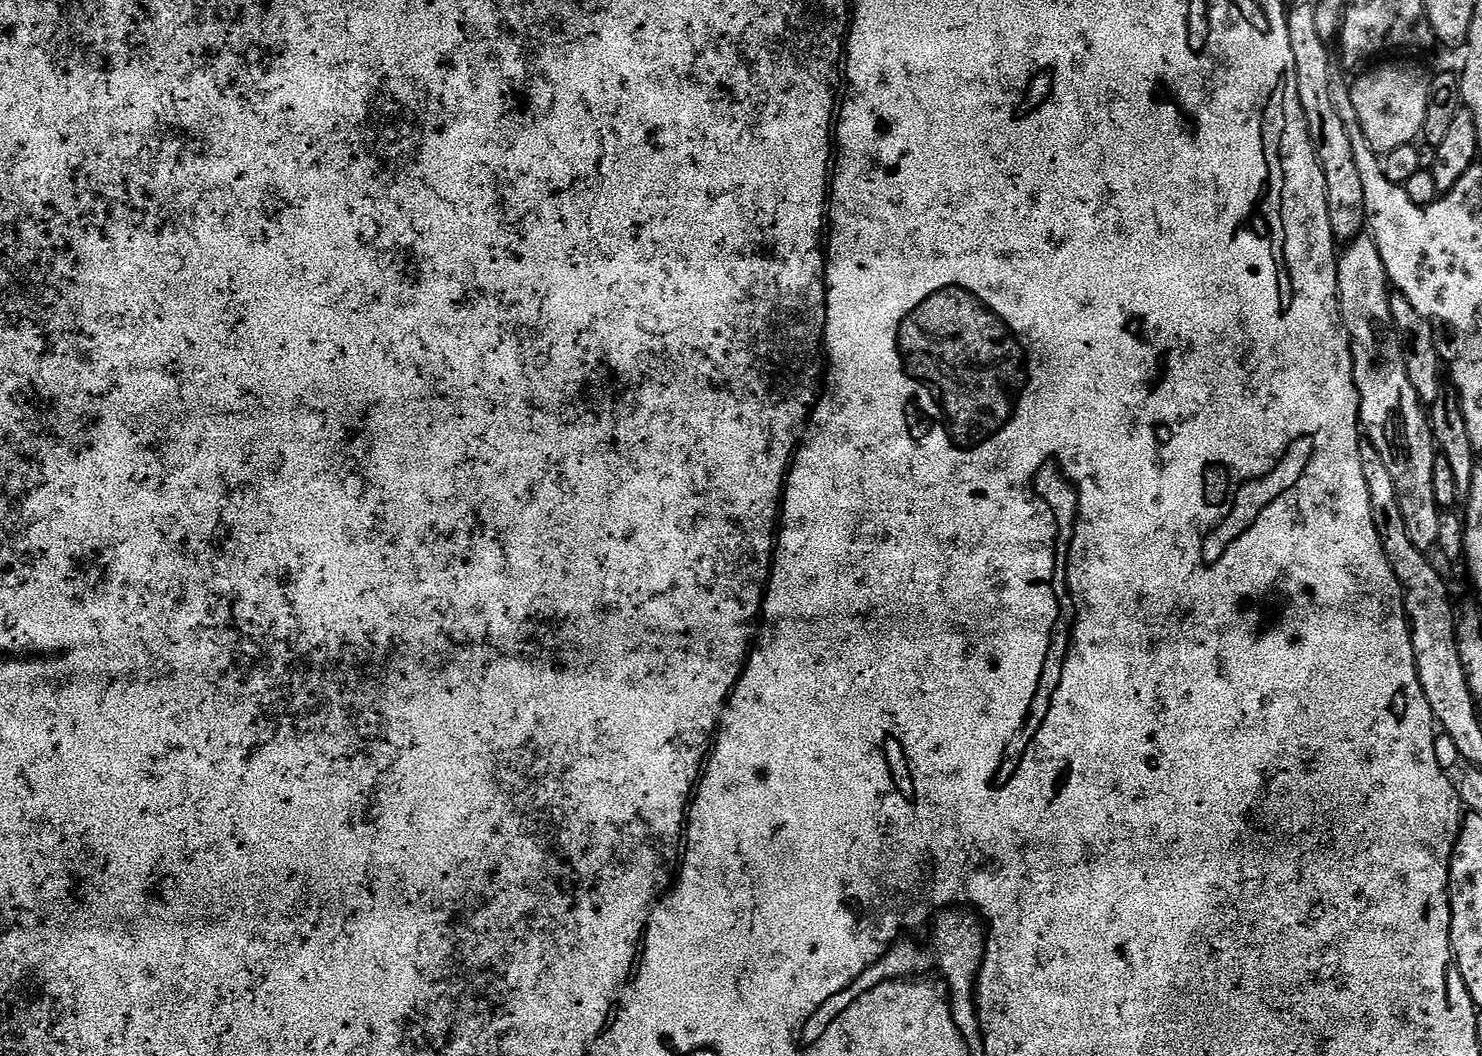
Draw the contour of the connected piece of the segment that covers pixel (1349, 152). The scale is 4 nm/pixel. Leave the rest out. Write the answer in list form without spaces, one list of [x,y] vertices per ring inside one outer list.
[[[1311,3],[1296,4],[1287,9],[1290,30],[1290,51],[1294,53],[1294,70],[1298,78],[1298,102],[1302,102],[1302,114],[1306,118],[1308,133],[1316,151],[1318,162],[1326,178],[1328,191],[1328,213],[1332,235],[1340,242],[1351,242],[1366,228],[1364,199],[1362,198],[1362,178],[1358,178],[1358,166],[1354,162],[1354,150],[1350,146],[1350,134],[1342,126],[1342,118],[1330,102],[1330,78],[1328,68],[1329,45],[1318,38],[1316,10]]]

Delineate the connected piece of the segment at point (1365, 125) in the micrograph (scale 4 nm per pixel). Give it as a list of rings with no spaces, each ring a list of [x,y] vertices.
[[[1376,68],[1356,81],[1353,79],[1350,87],[1358,122],[1362,122],[1362,134],[1366,134],[1366,142],[1378,154],[1396,152],[1423,133],[1430,87],[1427,75],[1419,76],[1408,68]]]

